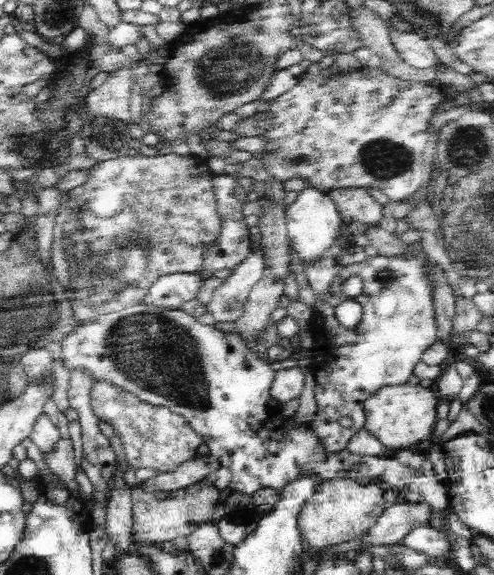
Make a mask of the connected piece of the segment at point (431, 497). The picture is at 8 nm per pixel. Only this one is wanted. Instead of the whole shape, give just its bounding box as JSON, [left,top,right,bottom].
[61,302,449,510]

